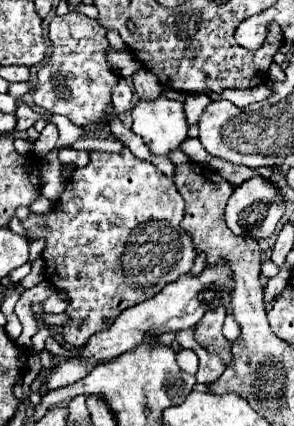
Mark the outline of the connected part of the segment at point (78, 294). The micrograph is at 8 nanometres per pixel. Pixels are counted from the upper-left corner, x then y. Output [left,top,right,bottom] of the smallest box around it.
[43,146,197,348]

